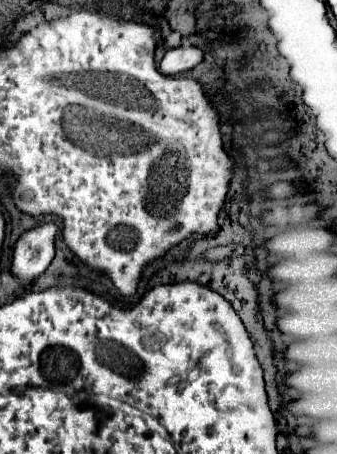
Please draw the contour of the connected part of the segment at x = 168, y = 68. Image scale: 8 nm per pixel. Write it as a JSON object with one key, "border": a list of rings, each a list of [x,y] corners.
{"border":[[[175,47],[169,49],[161,59],[161,73],[163,75],[181,75],[201,63],[203,53],[197,47]]]}

